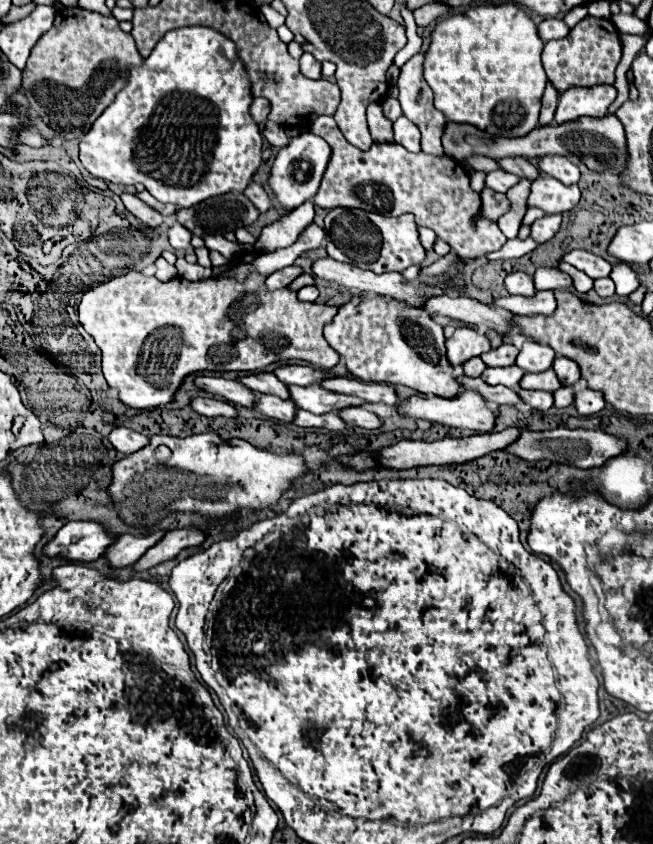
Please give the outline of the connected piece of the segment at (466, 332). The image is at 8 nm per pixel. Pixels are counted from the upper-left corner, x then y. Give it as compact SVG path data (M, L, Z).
M462 326L456 328L456 332L446 340L446 348L448 348L448 360L454 366L460 366L464 364L464 360L488 352L490 340L486 334L476 332L472 326Z

